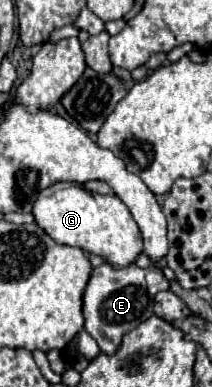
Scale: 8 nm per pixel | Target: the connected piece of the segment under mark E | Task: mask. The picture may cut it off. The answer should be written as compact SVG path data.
M107 263L93 267L93 273L87 281L83 293L83 317L85 317L85 331L97 341L99 349L107 355L119 347L119 339L139 323L153 315L153 301L159 291L167 291L169 281L157 265L149 269L139 269L137 265L127 265L115 269Z

